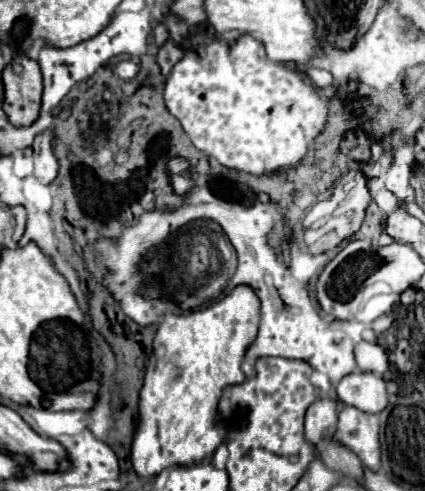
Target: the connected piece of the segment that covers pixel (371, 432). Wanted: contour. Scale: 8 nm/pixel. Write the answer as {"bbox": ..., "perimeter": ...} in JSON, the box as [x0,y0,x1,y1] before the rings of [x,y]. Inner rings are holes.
{"bbox":[334,406,380,472],"perimeter":[[[344,406],[338,414],[334,432],[338,444],[350,448],[366,468],[376,472],[380,468],[380,442],[378,442],[378,416]]]}

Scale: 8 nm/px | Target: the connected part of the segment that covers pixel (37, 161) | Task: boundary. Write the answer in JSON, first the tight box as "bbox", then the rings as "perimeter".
{"bbox":[32,134,58,184],"perimeter":[[[40,134],[34,138],[32,144],[32,158],[34,158],[34,176],[42,184],[50,184],[56,178],[58,172],[58,160],[52,154],[52,136],[50,134]]]}

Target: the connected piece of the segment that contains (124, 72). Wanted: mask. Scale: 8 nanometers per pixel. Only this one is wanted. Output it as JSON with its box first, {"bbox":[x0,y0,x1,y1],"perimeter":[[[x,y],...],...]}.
{"bbox":[114,60,140,80],"perimeter":[[[122,60],[122,62],[116,64],[114,74],[120,76],[120,78],[124,78],[124,80],[132,80],[138,74],[138,70],[140,70],[140,66],[134,60]]]}

